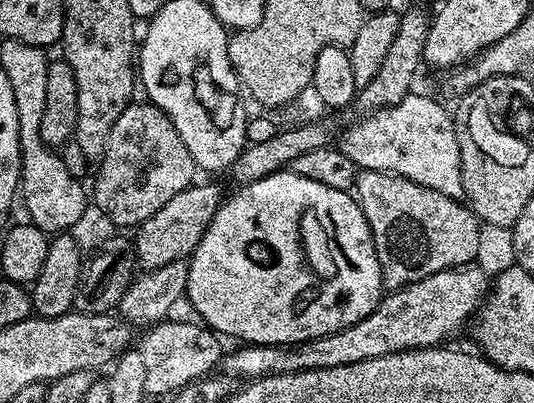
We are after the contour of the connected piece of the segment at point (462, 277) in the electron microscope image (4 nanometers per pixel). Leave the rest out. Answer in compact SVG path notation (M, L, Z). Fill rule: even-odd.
M473 263L471 265L465 265L458 269L447 269L446 271L438 271L434 275L430 275L426 279L421 281L415 281L409 285L404 285L400 289L393 289L387 295L381 297L378 307L374 307L374 311L370 311L370 315L366 315L366 319L362 319L358 323L354 323L350 327L346 327L342 331L337 333L331 333L330 335L322 335L318 339L310 339L309 341L300 341L296 345L249 345L247 343L241 344L240 349L225 352L222 358L222 373L225 377L233 379L239 379L244 377L245 382L259 381L262 377L273 377L274 375L290 375L291 373L297 373L298 371L314 371L315 369L329 369L330 367L342 367L343 365L349 365L350 363L358 363L359 361L365 361L366 359L378 359L379 357L385 357L386 355L394 355L395 353L408 353L412 349L431 349L433 347L443 346L451 337L456 337L460 332L465 329L466 326L477 316L478 310L483 306L490 288L490 277L487 277L482 270L479 269L479 264Z

